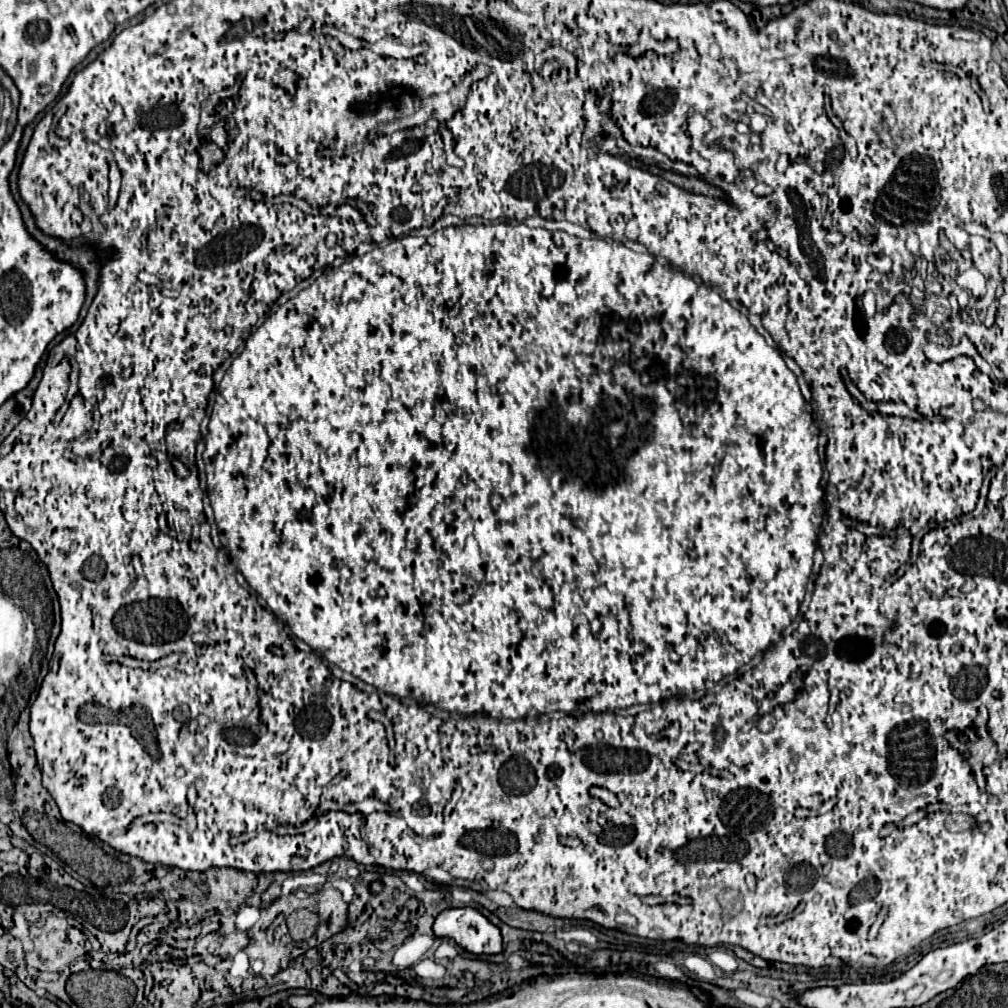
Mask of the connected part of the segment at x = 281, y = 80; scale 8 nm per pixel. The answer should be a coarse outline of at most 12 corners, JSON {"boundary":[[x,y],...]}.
{"boundary":[[281,70],[273,77],[276,86],[294,96],[296,75]]}

